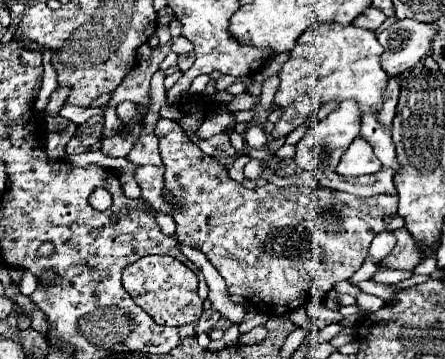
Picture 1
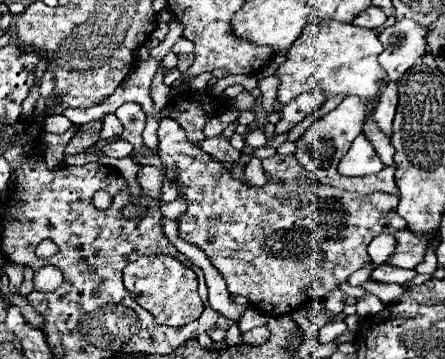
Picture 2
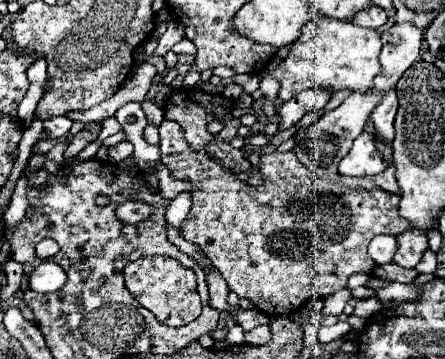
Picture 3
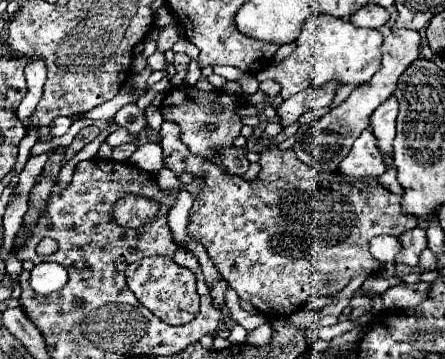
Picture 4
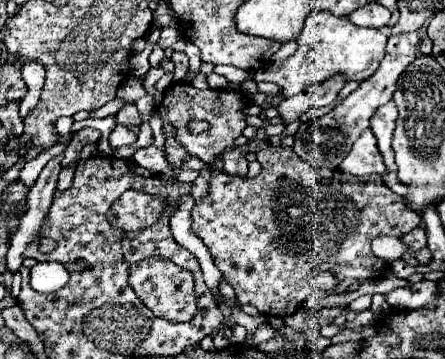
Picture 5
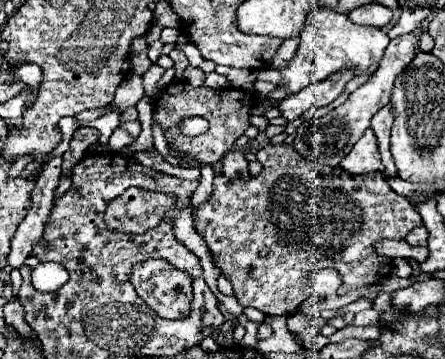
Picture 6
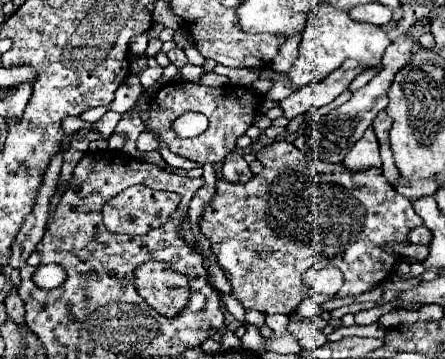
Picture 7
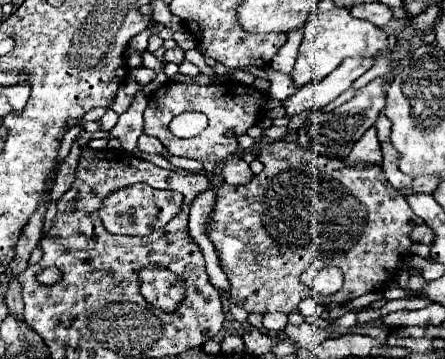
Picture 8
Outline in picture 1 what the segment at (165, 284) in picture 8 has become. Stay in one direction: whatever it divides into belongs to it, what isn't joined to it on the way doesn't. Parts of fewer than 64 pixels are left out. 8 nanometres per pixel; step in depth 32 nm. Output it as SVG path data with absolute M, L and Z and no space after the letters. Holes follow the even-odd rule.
M174 256L140 258L136 264L124 270L122 284L144 312L154 312L158 306L168 306L168 326L192 324L202 316L202 300L198 296L196 274Z

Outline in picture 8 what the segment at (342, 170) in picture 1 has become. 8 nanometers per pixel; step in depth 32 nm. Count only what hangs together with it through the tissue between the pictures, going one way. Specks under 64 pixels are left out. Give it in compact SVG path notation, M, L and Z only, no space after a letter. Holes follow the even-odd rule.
M368 128L364 136L356 142L352 152L346 156L346 162L350 166L356 164L376 164L382 166L382 152L380 152L380 142L376 136L376 128Z

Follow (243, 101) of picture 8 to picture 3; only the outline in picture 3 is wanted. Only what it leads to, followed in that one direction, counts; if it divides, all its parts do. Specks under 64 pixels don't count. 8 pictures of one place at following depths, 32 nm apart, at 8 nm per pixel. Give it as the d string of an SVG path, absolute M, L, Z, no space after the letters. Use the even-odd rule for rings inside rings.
M182 88L182 90L172 92L172 96L168 98L168 102L166 102L166 106L164 106L164 116L166 116L168 120L176 120L176 122L182 126L188 144L190 144L194 150L198 150L198 152L204 152L204 146L206 146L210 140L214 140L214 138L216 138L216 140L228 140L228 142L230 142L230 140L236 136L236 132L238 132L238 128L240 128L240 120L238 120L238 118L232 118L230 112L232 112L232 100L230 100L230 98L218 96L218 94L208 94L208 92L196 90L196 88ZM214 118L224 122L224 130L222 130L220 134L216 134L216 136L212 136L212 134L206 132L206 124L212 122Z

